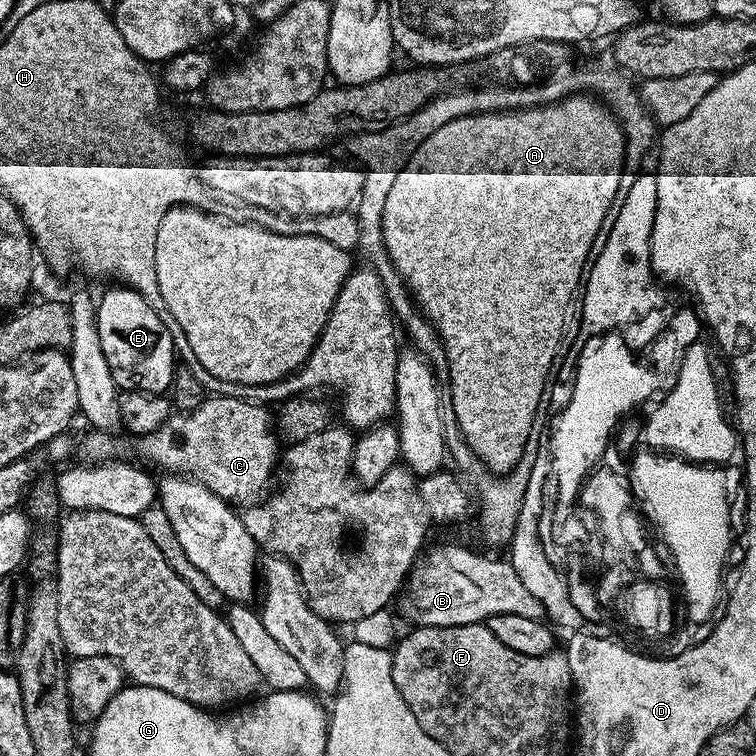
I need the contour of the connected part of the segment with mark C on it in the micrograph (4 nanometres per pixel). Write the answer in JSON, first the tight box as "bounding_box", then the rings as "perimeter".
{"bounding_box":[135,395,282,506],"perimeter":[[[214,395],[192,413],[169,416],[158,431],[139,437],[135,443],[142,459],[165,468],[165,473],[198,481],[236,506],[251,505],[269,491],[268,483],[282,452],[273,413],[265,405]]]}

